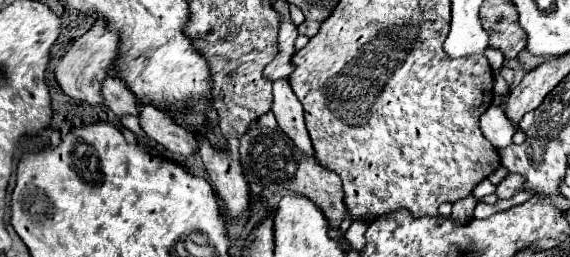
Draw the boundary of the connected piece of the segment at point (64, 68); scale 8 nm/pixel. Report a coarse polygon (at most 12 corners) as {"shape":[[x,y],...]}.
{"shape":[[102,18],[54,70],[62,92],[102,106],[120,36]]}

